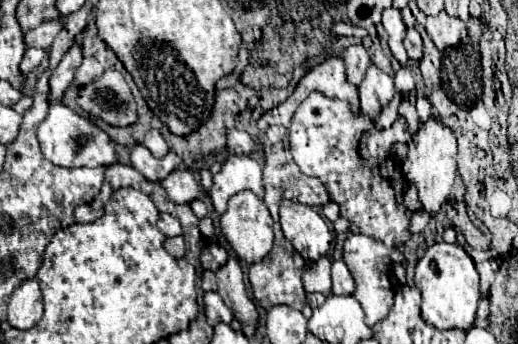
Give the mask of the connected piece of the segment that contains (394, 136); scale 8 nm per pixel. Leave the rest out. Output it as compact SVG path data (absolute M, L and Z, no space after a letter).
M315 90L295 110L289 132L295 164L303 174L317 176L325 184L329 198L339 204L341 216L351 222L351 232L367 234L387 246L401 246L411 238L403 202L407 180L391 158L393 144L408 144L413 137L403 116L397 116L391 128L377 130L375 120L353 112L347 100L329 98Z

